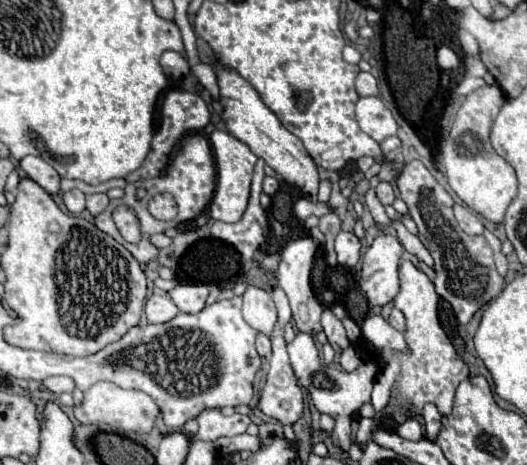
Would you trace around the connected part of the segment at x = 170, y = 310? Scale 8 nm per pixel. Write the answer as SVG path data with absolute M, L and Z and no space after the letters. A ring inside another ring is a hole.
M152 294L146 302L146 316L148 322L160 324L160 322L170 322L180 310L174 306L174 302L164 296L164 294Z

